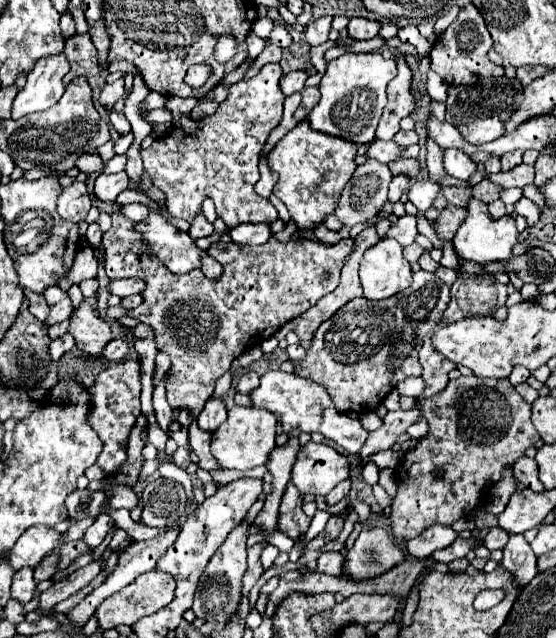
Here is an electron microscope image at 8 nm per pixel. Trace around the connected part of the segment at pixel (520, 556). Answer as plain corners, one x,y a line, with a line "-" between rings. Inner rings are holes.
517,534
511,536
507,546
503,548
503,560
501,566
513,574
513,580
517,588
525,588
537,574
537,556
533,554
527,540

